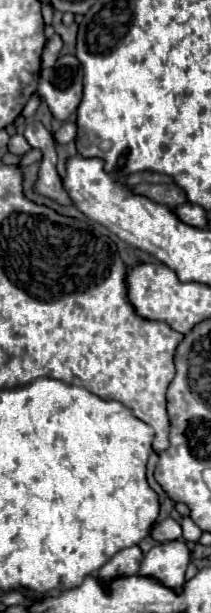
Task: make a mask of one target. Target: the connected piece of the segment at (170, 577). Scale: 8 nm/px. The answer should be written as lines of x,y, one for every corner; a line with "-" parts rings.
166,541
154,545
144,555
140,571
160,579
162,583
168,583
168,587
182,587
188,561
190,549
184,541

